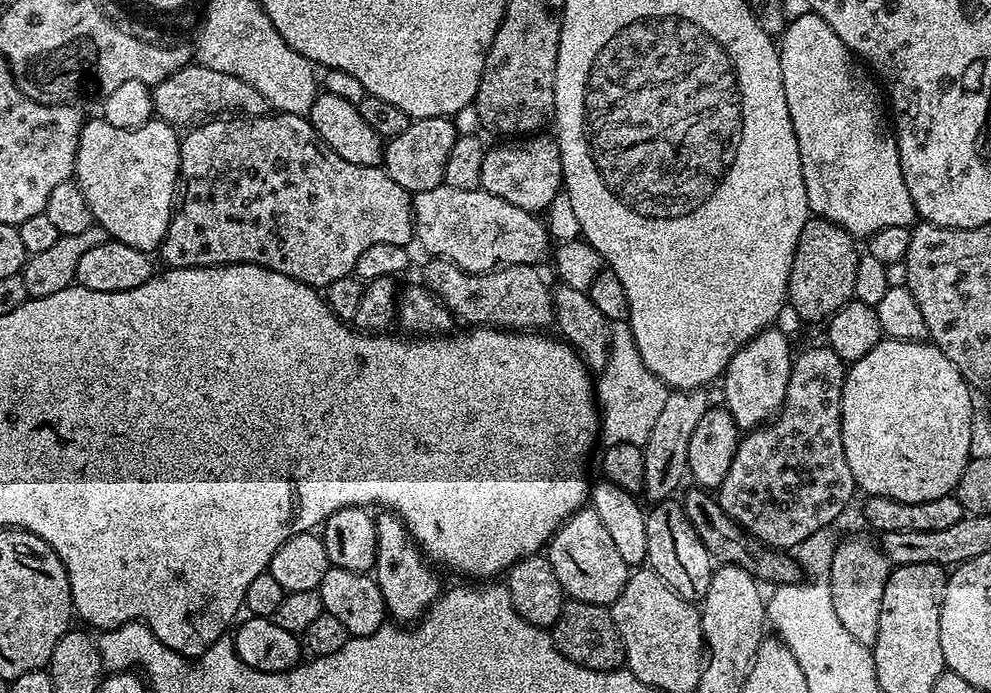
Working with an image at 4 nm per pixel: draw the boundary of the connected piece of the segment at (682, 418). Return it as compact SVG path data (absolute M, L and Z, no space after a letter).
M682 388L669 391L666 407L658 417L654 430L650 431L649 440L644 443L644 490L643 499L659 502L675 497L681 491L680 483L689 475L688 455L690 438L702 419L702 414L710 407L707 391L704 388Z

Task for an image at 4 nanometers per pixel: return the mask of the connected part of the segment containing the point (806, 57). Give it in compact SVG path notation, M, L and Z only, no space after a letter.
M811 10L805 13L797 20L795 17L784 29L778 40L778 51L786 106L790 110L790 122L798 138L798 154L802 158L802 178L806 182L809 213L842 226L857 238L870 237L878 230L886 230L886 226L907 228L917 219L916 207L910 198L910 190L906 190L906 178L902 178L896 137L886 119L881 85L821 16Z

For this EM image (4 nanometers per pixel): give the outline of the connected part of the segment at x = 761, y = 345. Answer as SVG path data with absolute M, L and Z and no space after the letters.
M769 326L754 338L750 338L750 342L743 344L734 354L734 358L730 358L730 362L724 371L722 377L724 400L722 400L722 404L723 407L727 408L728 413L732 415L734 422L741 430L751 430L768 423L779 412L780 407L784 405L786 386L790 382L794 351L792 352L787 338L778 329L779 327Z

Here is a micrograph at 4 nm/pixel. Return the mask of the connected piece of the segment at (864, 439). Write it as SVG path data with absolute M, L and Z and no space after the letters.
M884 338L870 354L851 361L844 373L840 421L842 446L857 489L864 491L865 488L868 496L885 496L907 504L930 502L955 493L962 470L974 452L972 395L973 389L954 362L931 342Z

